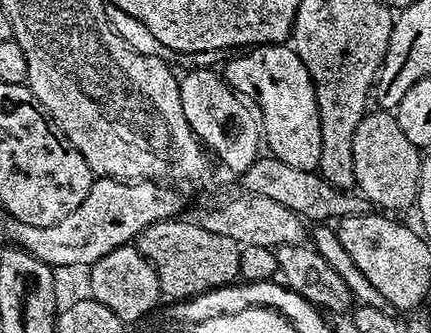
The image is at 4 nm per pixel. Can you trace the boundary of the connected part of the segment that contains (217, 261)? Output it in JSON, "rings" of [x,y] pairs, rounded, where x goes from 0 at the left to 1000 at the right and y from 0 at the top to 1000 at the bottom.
{"rings":[[[394,658],[341,682],[313,718],[313,745],[355,796],[376,883],[404,907],[436,904],[492,868],[538,856],[557,835],[555,766],[561,739],[527,706],[499,706],[455,661]]]}

